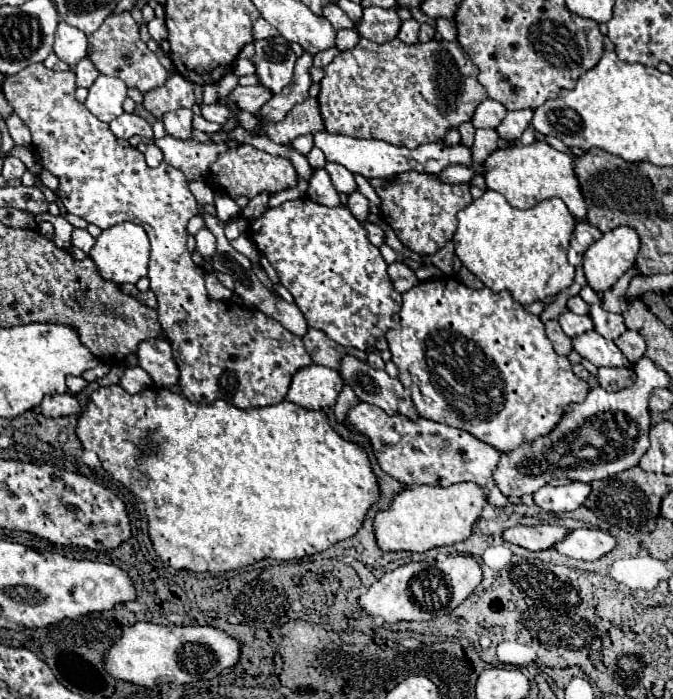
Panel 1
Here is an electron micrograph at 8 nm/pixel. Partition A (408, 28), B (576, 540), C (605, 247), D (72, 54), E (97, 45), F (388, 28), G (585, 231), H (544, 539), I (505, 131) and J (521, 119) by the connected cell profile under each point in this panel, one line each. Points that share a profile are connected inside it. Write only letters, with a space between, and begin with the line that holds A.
A
B
C
D
E
F
G
H
I J

